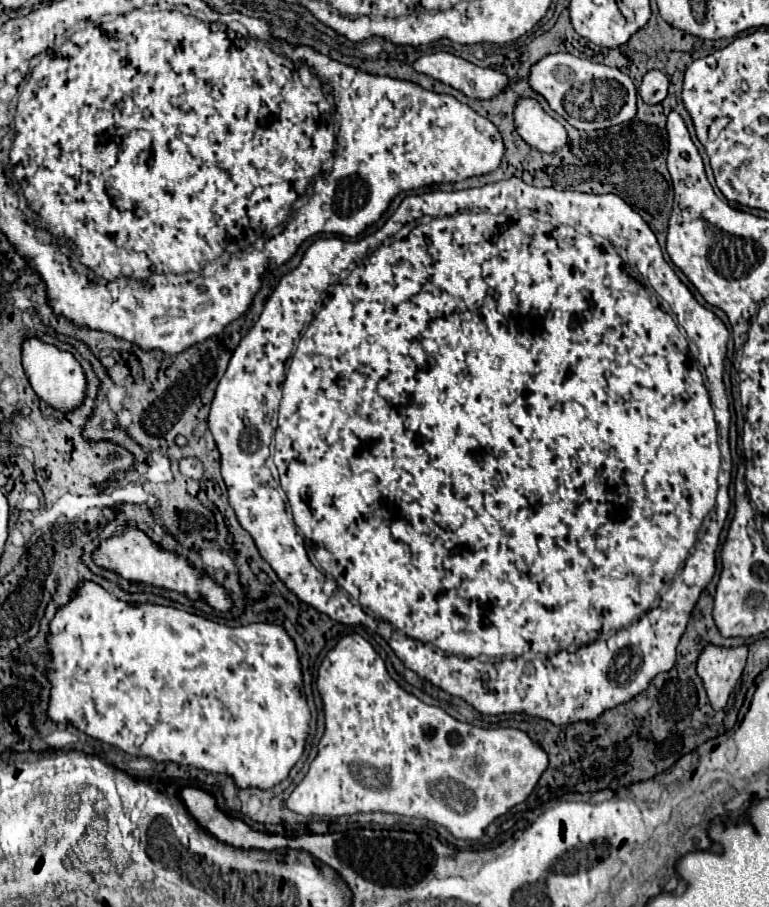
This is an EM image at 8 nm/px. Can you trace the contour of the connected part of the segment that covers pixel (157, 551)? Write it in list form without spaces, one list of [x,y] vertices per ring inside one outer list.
[[[126,528],[120,536],[112,536],[112,538],[104,540],[102,546],[94,552],[94,558],[96,558],[98,566],[110,568],[110,570],[122,574],[126,580],[138,580],[138,582],[144,582],[144,584],[152,584],[152,586],[162,586],[162,588],[168,588],[168,590],[184,592],[188,598],[204,598],[210,606],[214,606],[216,610],[222,610],[222,612],[230,610],[230,606],[232,606],[230,596],[222,586],[218,586],[206,574],[194,570],[188,564],[186,558],[180,558],[180,556],[156,546],[138,528]]]

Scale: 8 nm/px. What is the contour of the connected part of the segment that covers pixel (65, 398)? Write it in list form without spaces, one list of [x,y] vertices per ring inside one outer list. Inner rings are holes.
[[[28,338],[22,348],[22,364],[30,378],[34,392],[44,402],[48,402],[52,408],[56,408],[60,412],[68,412],[68,410],[78,408],[84,402],[86,378],[82,374],[80,364],[76,362],[76,358],[70,352],[62,352],[54,346],[48,346],[48,344],[40,342],[38,338]]]

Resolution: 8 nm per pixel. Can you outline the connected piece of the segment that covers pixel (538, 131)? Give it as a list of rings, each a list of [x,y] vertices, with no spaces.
[[[534,98],[518,100],[514,118],[522,140],[540,152],[556,152],[568,142],[564,126],[550,118]]]

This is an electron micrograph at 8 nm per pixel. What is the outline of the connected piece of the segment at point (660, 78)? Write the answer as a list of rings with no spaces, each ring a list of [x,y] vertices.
[[[650,70],[650,72],[644,74],[638,92],[640,92],[640,96],[642,96],[642,100],[646,104],[658,104],[658,102],[662,102],[666,98],[668,84],[670,84],[670,80],[662,72]]]

